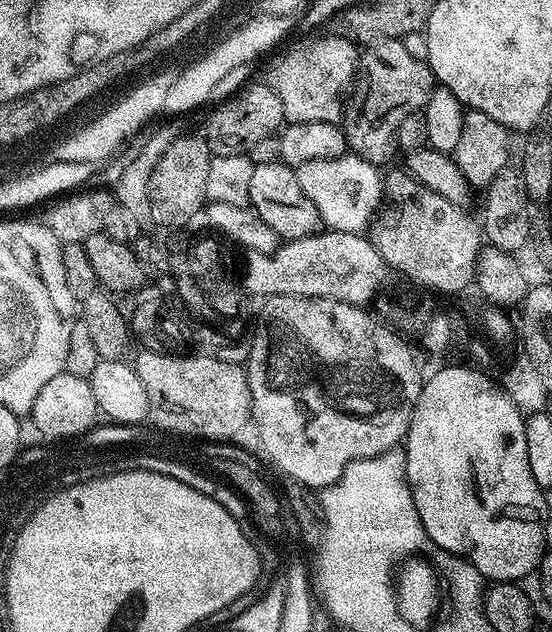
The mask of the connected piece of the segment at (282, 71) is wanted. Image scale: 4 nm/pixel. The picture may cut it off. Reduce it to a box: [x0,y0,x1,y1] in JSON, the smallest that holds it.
[267,32,358,123]

